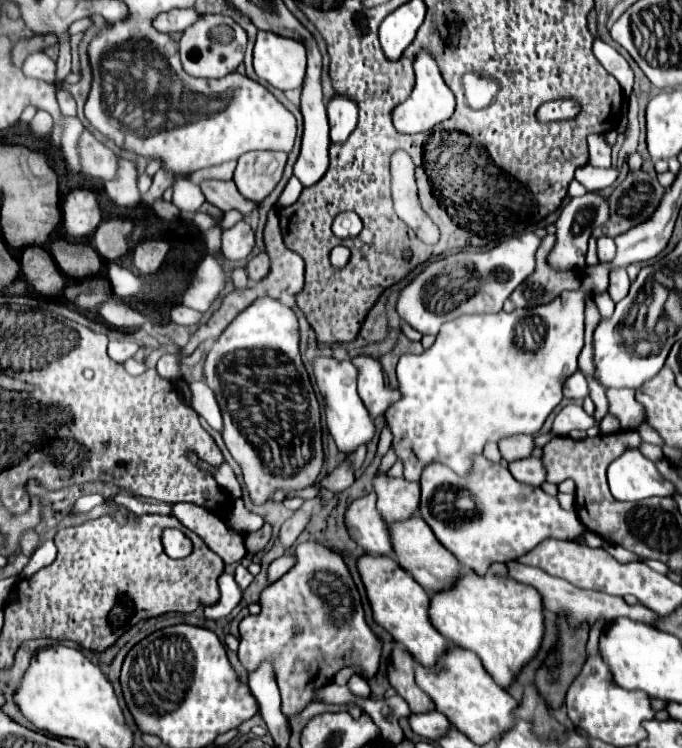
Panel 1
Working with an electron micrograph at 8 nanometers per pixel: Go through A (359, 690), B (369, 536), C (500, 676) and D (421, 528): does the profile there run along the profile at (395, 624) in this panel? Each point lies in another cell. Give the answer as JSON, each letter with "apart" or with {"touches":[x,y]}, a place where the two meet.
{"A":"apart","B":{"touches":[375,554]},"C":{"touches":[432,623]},"D":{"touches":[410,574]}}

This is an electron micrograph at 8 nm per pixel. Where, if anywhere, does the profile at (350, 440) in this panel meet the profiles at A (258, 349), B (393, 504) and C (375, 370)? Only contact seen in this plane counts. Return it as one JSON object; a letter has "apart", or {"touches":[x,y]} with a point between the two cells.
{"A":{"touches":[317,395]},"B":"apart","C":{"touches":[358,392]}}

